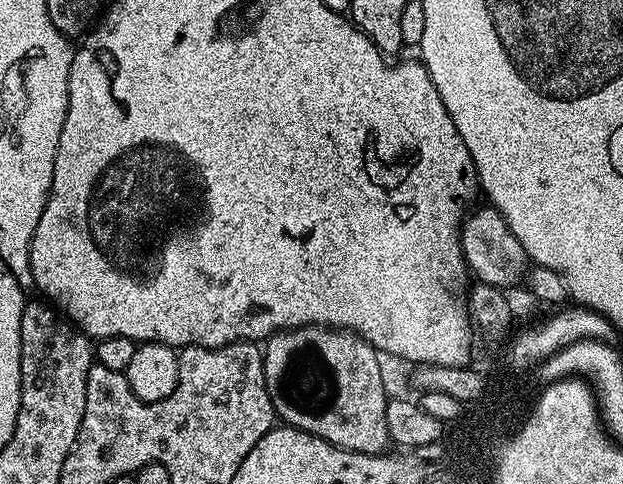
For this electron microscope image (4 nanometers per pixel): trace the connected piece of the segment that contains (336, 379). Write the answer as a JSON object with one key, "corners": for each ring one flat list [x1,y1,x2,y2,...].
{"corners":[[303,325,300,329,283,329,266,338,263,350,263,370,269,399,276,414,292,429,325,439,330,445,354,453,385,453,392,444,389,423,385,423,385,407,389,400,383,382,380,354,363,337,345,329,329,329,321,325]]}

